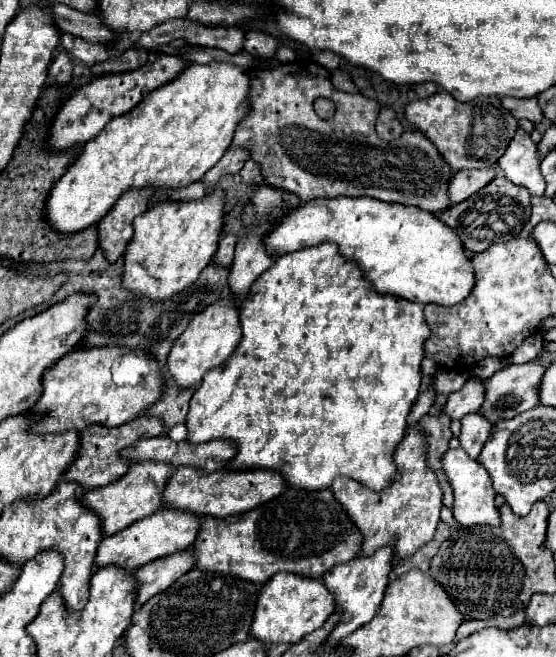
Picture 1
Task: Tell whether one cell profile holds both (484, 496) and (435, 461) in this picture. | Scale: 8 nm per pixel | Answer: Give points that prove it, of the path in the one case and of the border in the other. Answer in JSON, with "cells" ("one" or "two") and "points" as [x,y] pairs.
{"cells":"two","points":[[449,449],[442,458],[442,464],[454,489],[452,509]]}

